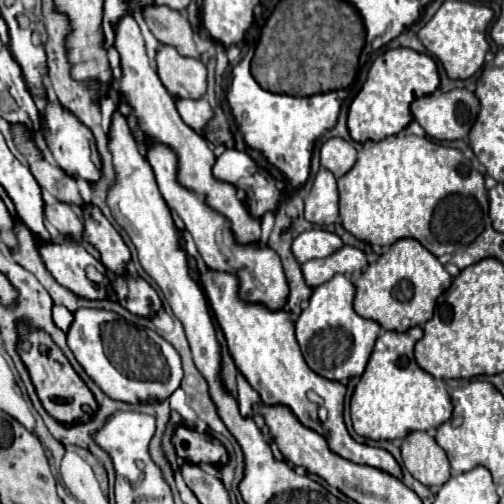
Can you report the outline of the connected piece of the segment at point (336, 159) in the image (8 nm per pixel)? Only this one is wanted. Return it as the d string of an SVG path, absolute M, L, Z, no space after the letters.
M331 137L321 147L321 165L329 169L335 177L345 175L355 165L355 159L355 147L341 137Z

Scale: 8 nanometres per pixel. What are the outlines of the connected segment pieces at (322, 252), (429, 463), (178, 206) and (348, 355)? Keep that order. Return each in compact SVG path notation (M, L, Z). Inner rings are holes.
M311 229L303 231L295 241L293 241L293 255L297 257L299 263L305 263L309 259L321 259L329 257L331 253L339 251L343 247L343 241L339 235L323 229Z
M413 431L401 443L401 457L407 471L427 487L441 487L449 481L449 459L427 431Z
M147 143L145 157L155 171L155 179L157 179L157 185L159 185L159 191L161 191L165 203L171 209L175 209L179 213L179 217L183 219L185 229L193 235L193 241L195 241L205 265L209 269L235 273L241 281L241 289L239 289L241 299L265 303L269 309L281 309L287 301L289 287L285 281L285 273L283 273L279 255L269 245L261 247L259 243L239 243L233 237L231 223L229 223L229 219L225 219L225 215L211 209L205 203L205 199L201 195L197 195L195 191L179 185L179 181L177 181L177 155L171 147L167 147L163 143Z
M335 275L331 281L315 287L309 305L295 323L297 341L307 365L331 381L347 383L351 377L361 377L381 331L379 323L355 313L353 297L353 281L347 275Z

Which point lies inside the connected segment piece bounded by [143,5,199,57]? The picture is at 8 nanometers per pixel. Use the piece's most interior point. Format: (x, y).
(170, 27)

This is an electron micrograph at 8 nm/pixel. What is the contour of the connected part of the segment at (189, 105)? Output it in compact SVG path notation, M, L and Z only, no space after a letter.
M177 99L177 111L181 119L197 133L203 133L207 129L207 123L213 119L213 109L205 99Z

